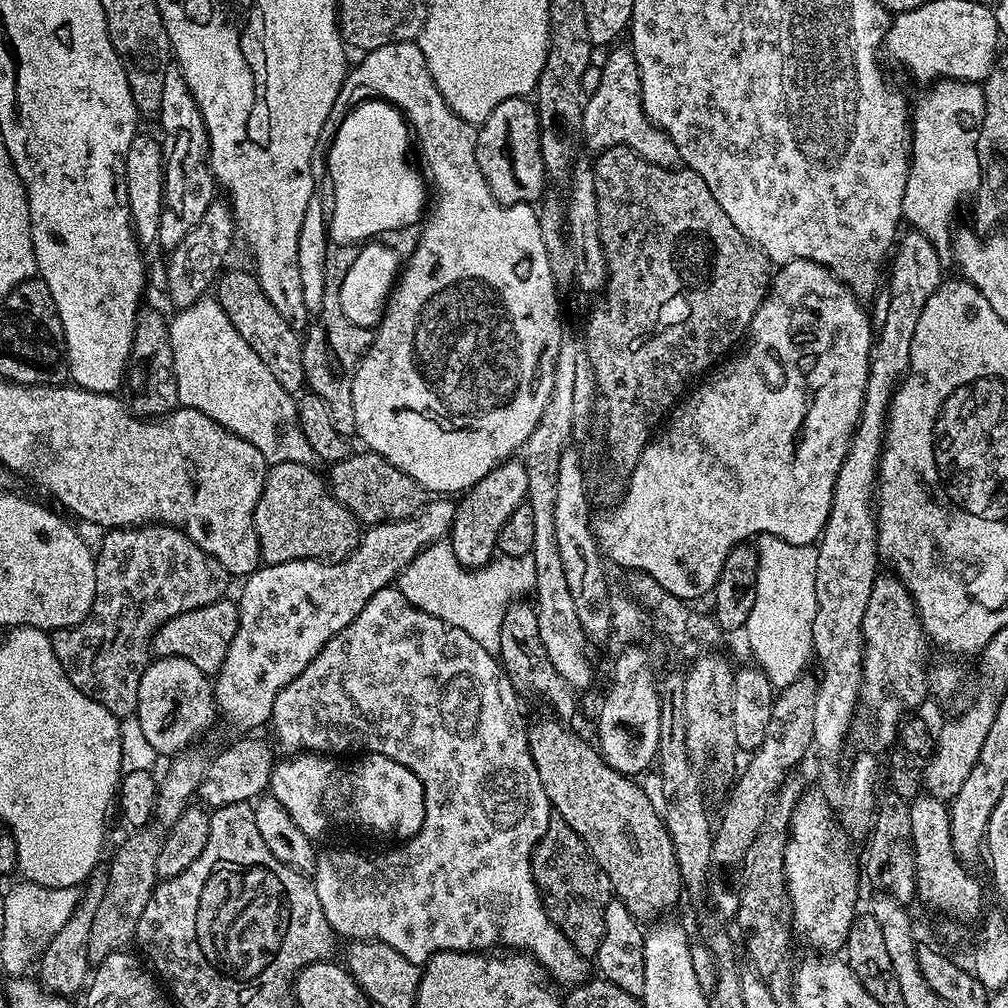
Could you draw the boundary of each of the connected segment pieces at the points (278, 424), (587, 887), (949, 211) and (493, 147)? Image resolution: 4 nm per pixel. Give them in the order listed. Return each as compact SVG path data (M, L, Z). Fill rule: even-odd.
M207 295L192 303L190 307L179 309L169 321L171 334L171 352L174 354L176 385L180 404L186 408L198 410L207 414L212 421L218 422L223 428L230 430L239 437L246 438L248 442L256 446L269 465L282 462L298 462L299 464L313 465L316 455L310 449L310 444L299 430L286 434L280 440L278 434L280 428L288 422L293 423L296 418L295 397L279 385L265 365L262 358L255 354L247 345L242 334L235 330L229 318L221 308L213 295Z
M552 815L550 822L546 826L546 834L536 844L536 849L532 851L532 873L536 879L536 886L540 889L540 898L544 902L546 914L562 930L562 934L586 958L595 958L598 954L598 946L602 946L602 934L606 934L606 906L614 898L610 878L606 878L606 873L602 871L602 866L594 862L588 847L574 834L572 827L567 824L561 816Z
M943 78L935 81L931 85L932 88L924 97L920 100L920 105L915 105L914 115L910 120L910 163L908 166L908 177L906 178L906 194L904 195L904 215L903 219L908 220L915 231L921 232L921 234L927 238L936 248L936 251L944 254L951 249L952 242L954 239L954 227L952 228L952 223L956 220L956 211L960 208L960 203L964 199L971 197L977 186L980 185L980 167L978 166L978 134L980 133L980 127L982 126L982 118L986 114L986 98L984 97L983 87L976 82L967 82L964 80L945 80Z
M515 96L498 105L490 118L486 118L479 125L476 134L476 157L478 166L499 204L535 205L545 195L543 192L544 184L546 185L540 149L540 119L535 103L531 99Z

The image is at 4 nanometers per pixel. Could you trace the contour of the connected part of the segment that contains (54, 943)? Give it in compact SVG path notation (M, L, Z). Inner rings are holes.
M103 867L93 869L83 885L77 908L70 915L69 921L63 926L54 938L50 939L45 950L38 959L40 973L38 979L41 984L57 996L75 997L75 992L85 987L90 980L90 965L88 963L88 947L90 946L90 922L94 922L94 914L102 903L102 894L106 894L108 873Z

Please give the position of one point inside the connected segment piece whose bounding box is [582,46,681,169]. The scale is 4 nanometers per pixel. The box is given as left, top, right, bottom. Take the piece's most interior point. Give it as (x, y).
(614, 117)

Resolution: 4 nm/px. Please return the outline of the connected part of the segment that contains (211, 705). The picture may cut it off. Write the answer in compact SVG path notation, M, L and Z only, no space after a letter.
M159 657L153 659L151 663L149 663L148 669L144 671L142 674L142 682L138 682L138 706L136 707L136 711L134 716L140 720L142 726L142 732L146 736L150 745L154 748L154 750L161 756L168 756L167 758L175 757L177 754L183 753L185 751L184 748L187 744L192 744L196 739L199 738L200 735L203 734L204 731L207 730L208 727L212 724L212 719L217 719L218 713L216 710L216 701L214 699L214 688L210 683L209 677L204 675L202 670L198 670L197 666L194 666L193 662L187 661L186 658L182 657Z

